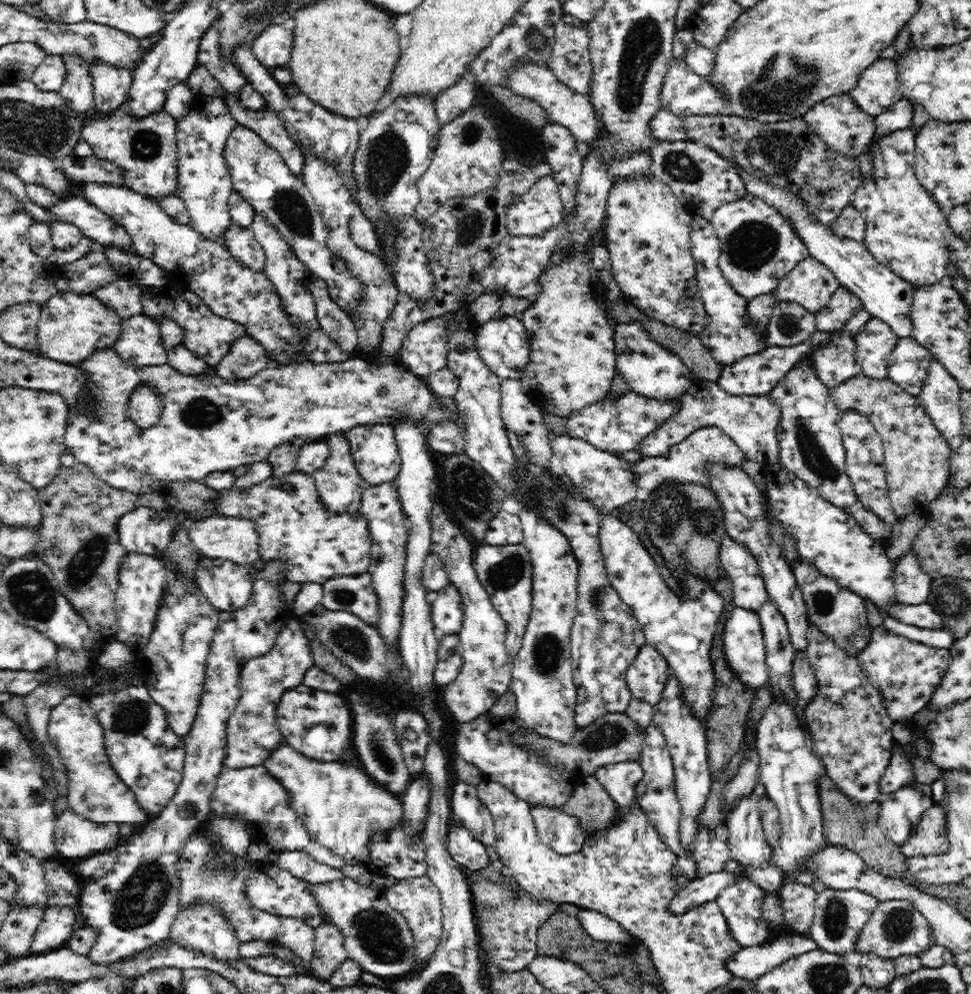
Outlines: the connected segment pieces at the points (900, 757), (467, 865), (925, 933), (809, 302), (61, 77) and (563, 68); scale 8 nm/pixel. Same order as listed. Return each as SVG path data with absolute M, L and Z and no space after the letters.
M897 742L894 743L893 759L889 765L880 780L881 794L892 794L904 786L912 785L914 772L911 758Z
M450 817L449 846L458 864L468 872L480 872L493 862L489 846L477 841L466 827L457 826Z
M886 900L872 911L870 918L859 932L858 940L853 945L856 952L874 954L884 959L896 959L902 955L918 955L936 944L927 917L908 900Z
M807 257L780 280L773 296L776 303L799 303L814 314L824 310L840 288L829 266L816 257Z
M46 55L35 68L30 80L43 91L60 91L61 84L68 78L66 60L60 55Z
M577 18L558 22L549 67L568 88L587 94L591 81L591 60L587 23Z

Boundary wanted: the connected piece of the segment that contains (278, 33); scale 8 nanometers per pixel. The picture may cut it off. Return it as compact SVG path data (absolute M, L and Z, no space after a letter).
M271 25L252 42L253 55L271 70L285 67L293 49L293 30L286 30L281 25Z

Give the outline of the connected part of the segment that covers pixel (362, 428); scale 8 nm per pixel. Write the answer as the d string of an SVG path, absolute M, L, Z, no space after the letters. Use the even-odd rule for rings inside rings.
M391 424L358 425L344 432L352 444L357 471L369 485L393 481L401 470L396 429Z

